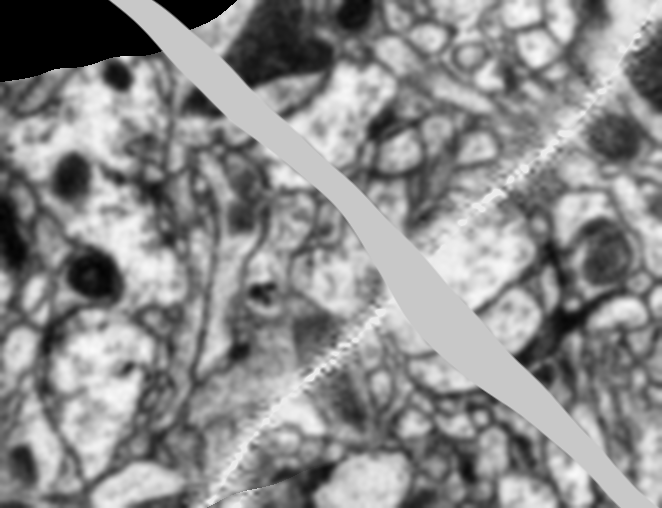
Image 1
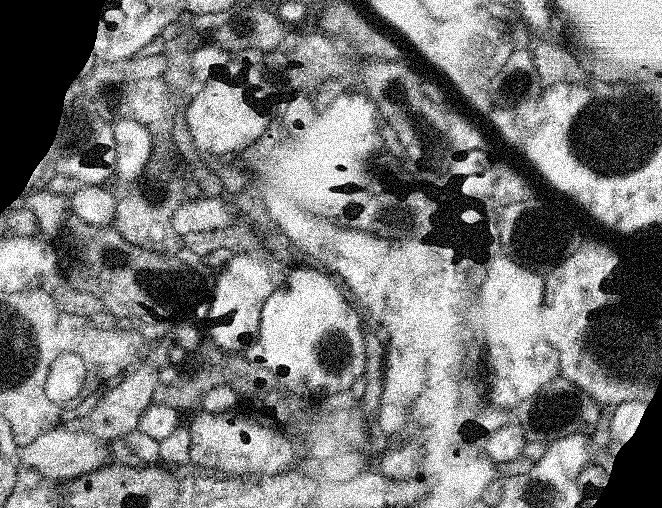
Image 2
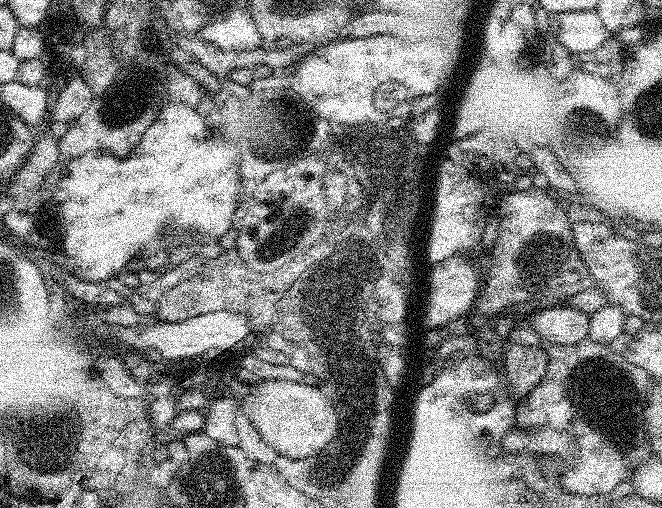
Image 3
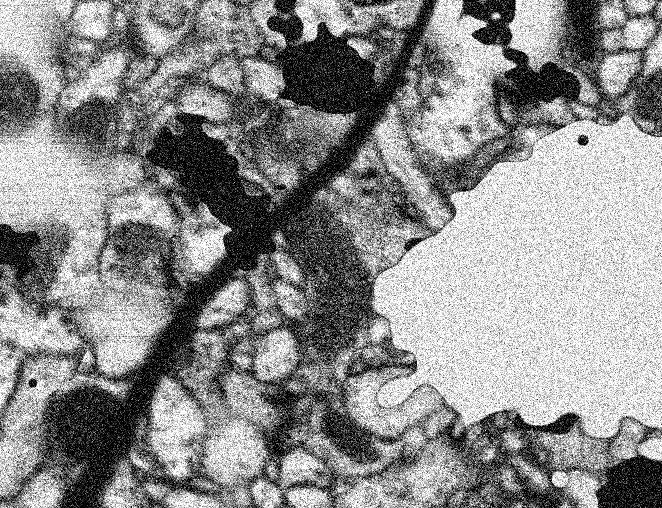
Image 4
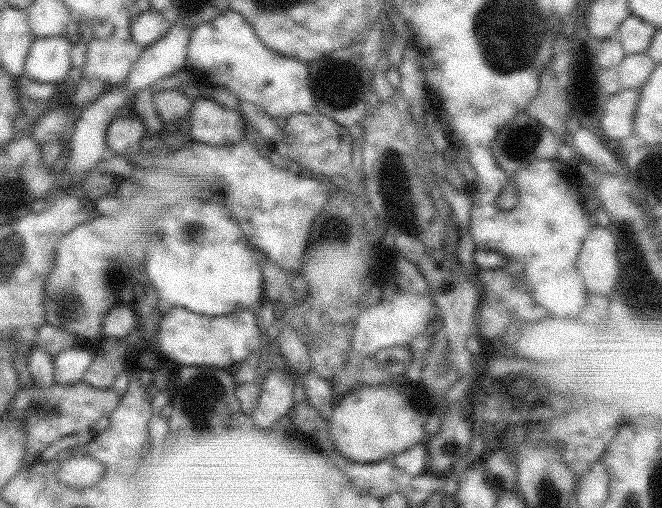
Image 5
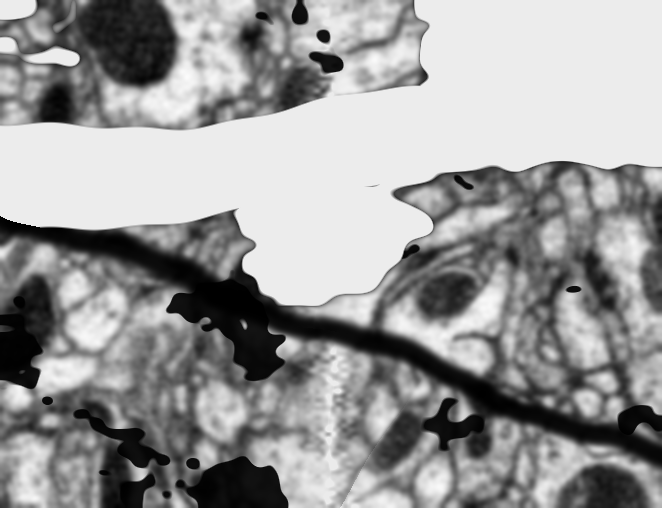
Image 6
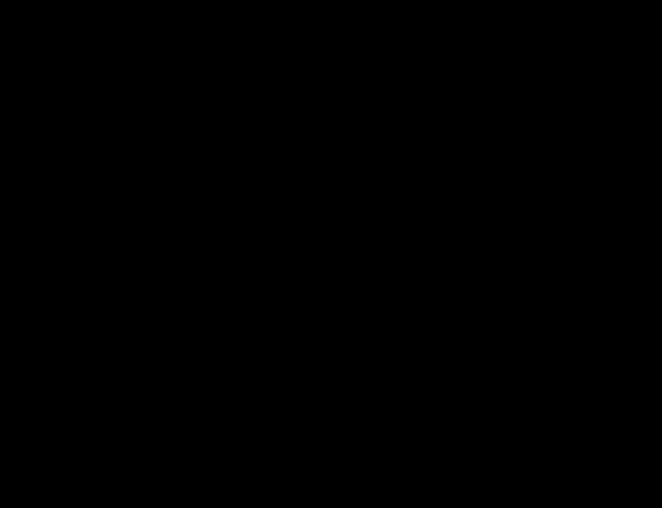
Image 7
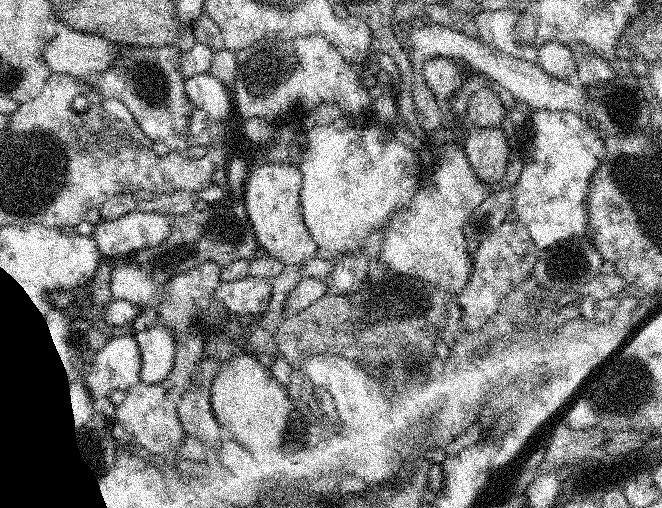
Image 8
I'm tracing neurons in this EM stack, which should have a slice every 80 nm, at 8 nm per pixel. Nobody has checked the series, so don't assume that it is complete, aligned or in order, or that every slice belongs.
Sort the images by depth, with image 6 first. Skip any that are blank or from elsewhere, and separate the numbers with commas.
6, 2, 5, 8, 1, 4, 3

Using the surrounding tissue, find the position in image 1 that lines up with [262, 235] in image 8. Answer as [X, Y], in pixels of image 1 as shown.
[453, 391]

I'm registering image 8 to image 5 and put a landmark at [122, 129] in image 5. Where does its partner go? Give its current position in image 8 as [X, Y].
[445, 68]

